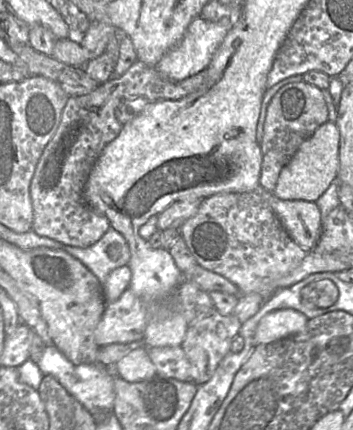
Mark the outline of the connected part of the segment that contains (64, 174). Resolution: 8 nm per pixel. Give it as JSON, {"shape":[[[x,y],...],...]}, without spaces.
{"shape":[[[136,60],[120,77],[112,77],[91,93],[69,96],[60,124],[46,145],[31,180],[32,230],[40,236],[73,247],[86,248],[96,243],[108,231],[110,222],[85,201],[83,191],[99,155],[121,131],[122,124],[116,117],[118,105],[125,99],[135,97],[144,97],[149,101],[179,100],[205,88],[207,68],[184,80],[172,81],[162,76],[156,67]]]}

